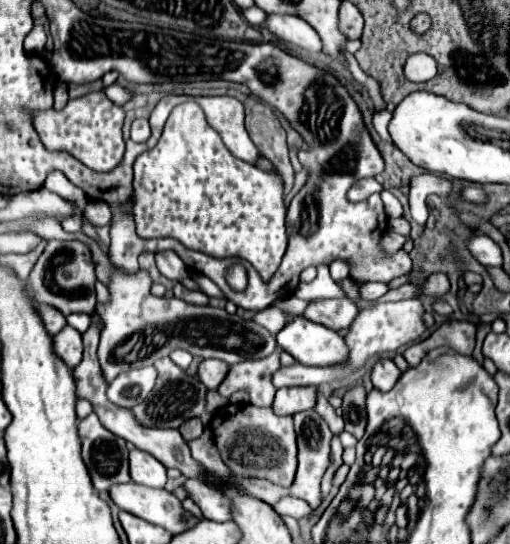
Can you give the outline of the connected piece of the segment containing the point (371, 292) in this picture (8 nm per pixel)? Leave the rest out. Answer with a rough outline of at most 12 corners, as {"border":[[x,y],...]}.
{"border":[[370,281],[360,287],[360,297],[376,301],[386,295],[386,283]]}

